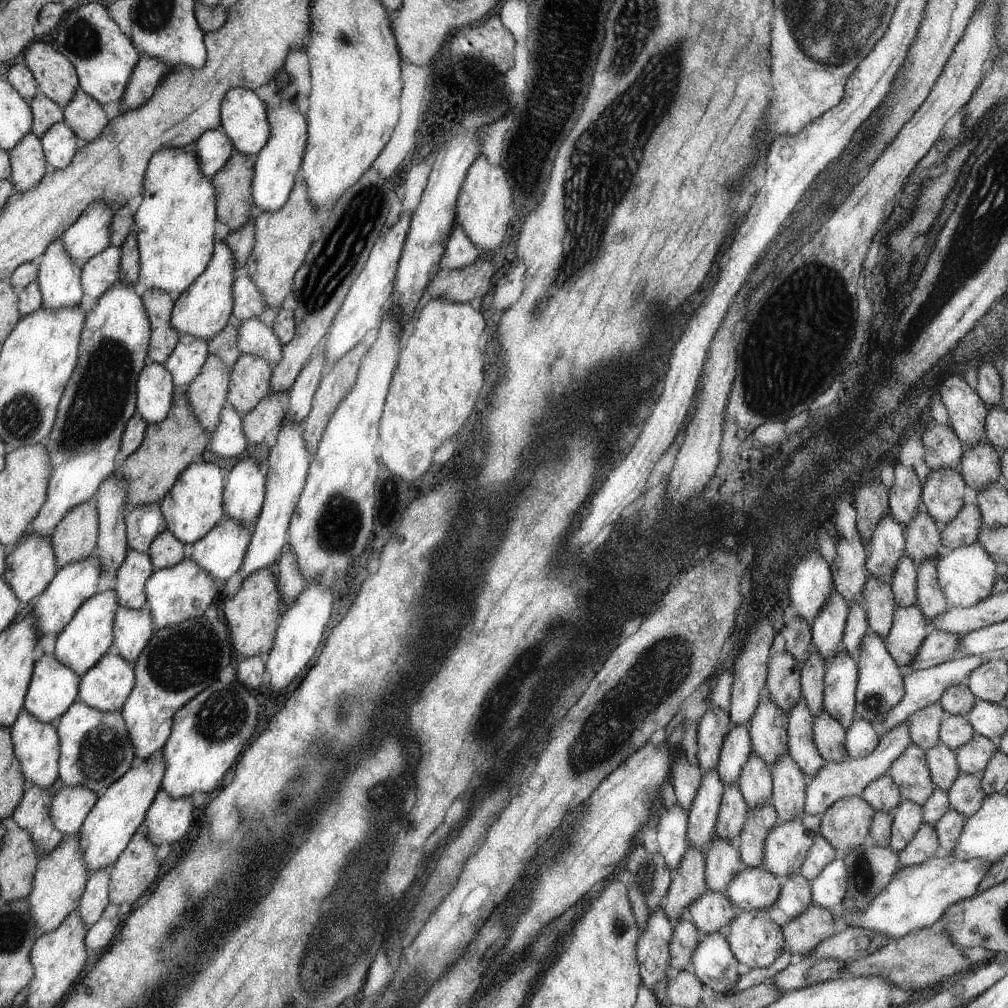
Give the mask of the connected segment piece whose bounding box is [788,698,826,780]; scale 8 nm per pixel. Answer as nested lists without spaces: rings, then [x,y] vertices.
[[[800,698],[788,716],[788,752],[805,773],[806,780],[813,779],[826,762],[813,739],[813,713],[806,700]]]

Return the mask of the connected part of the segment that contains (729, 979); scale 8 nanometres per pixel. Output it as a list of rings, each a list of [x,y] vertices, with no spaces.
[[[718,932],[703,936],[703,940],[693,953],[689,969],[702,985],[709,986],[717,994],[726,994],[739,984],[738,964],[739,961],[730,949],[726,934]]]

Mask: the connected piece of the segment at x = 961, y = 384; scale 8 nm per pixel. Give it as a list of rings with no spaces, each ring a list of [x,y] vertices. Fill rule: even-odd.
[[[960,374],[943,378],[938,396],[941,397],[950,416],[949,424],[964,449],[987,441],[984,420],[988,414],[988,407]]]

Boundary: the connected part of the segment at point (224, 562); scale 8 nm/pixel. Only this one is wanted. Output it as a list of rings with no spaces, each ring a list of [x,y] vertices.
[[[226,517],[198,543],[192,544],[191,560],[217,580],[228,581],[243,568],[252,530]]]

